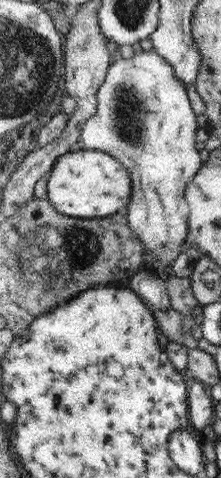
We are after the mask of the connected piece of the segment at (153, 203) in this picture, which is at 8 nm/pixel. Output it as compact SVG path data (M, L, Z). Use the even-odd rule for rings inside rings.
M156 49L136 51L131 58L123 58L110 67L106 83L99 94L99 112L90 118L82 129L85 149L106 151L113 154L132 178L132 198L126 208L127 220L134 234L146 245L149 269L170 266L181 252L188 234L190 206L186 203L185 186L200 170L200 156L196 150L196 130L199 120L190 106L186 85L182 84L173 66L166 62Z

